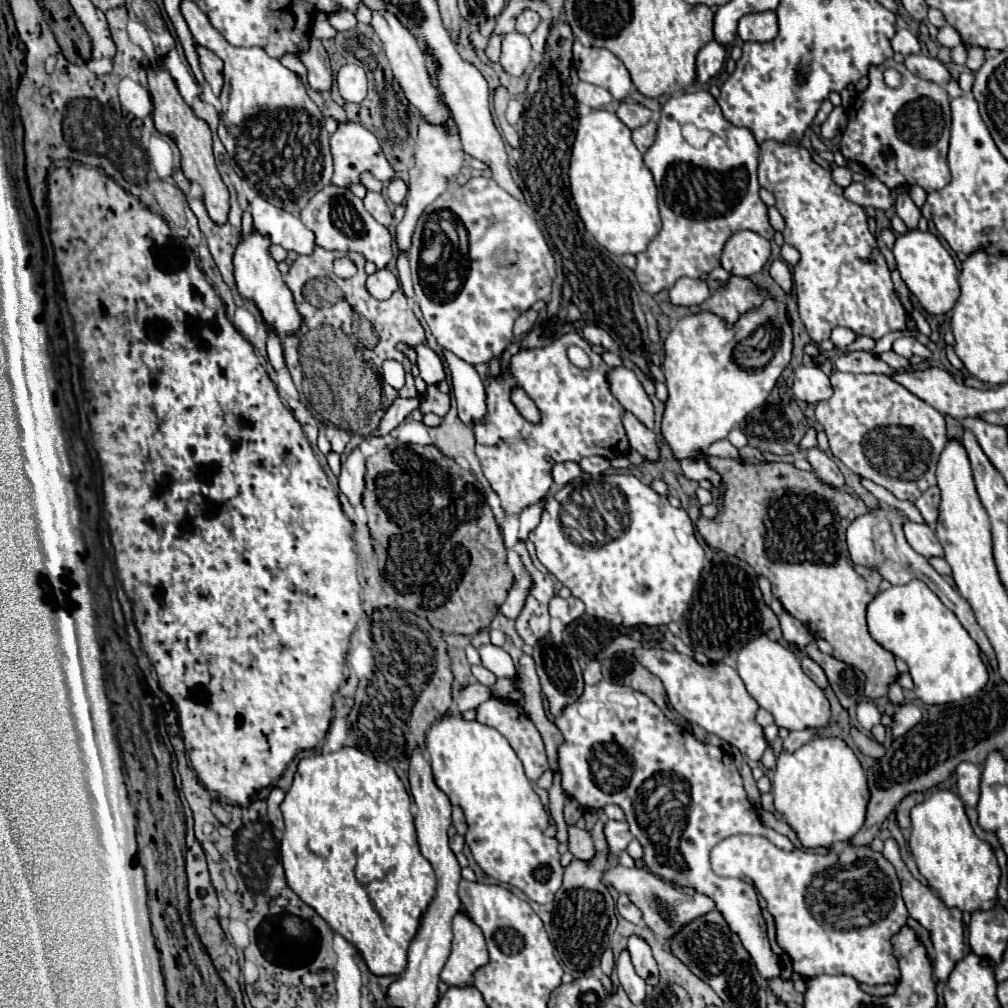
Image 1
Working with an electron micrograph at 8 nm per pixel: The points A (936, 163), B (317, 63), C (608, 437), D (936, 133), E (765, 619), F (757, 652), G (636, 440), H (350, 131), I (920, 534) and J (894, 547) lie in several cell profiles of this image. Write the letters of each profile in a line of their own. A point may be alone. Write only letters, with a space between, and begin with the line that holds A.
A D
B
C
E
F
G
H
I
J

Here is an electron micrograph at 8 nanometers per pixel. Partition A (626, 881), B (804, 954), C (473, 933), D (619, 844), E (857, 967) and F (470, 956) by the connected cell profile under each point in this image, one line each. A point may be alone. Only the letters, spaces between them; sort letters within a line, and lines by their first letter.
A
B E
C F
D

